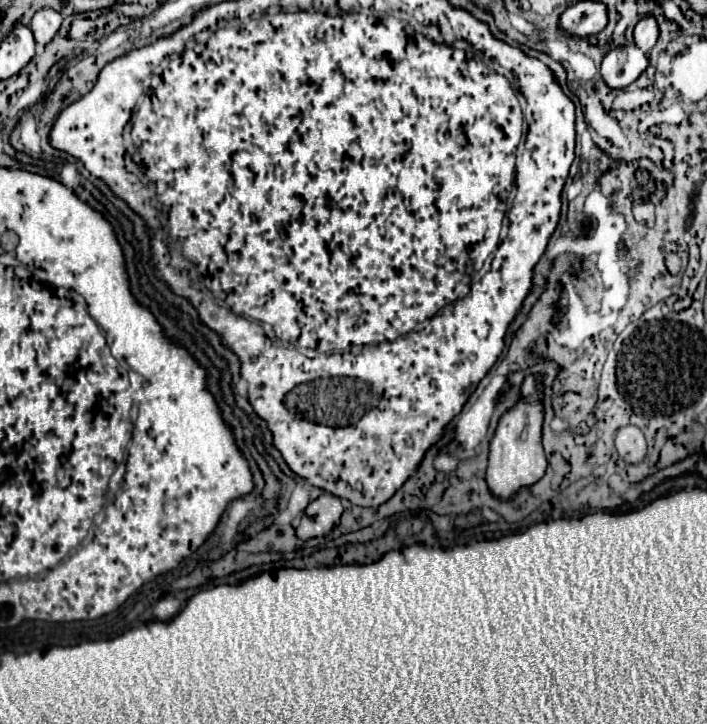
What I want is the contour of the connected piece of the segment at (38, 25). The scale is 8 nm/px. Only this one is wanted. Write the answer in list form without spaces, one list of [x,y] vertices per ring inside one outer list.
[[[41,9],[33,15],[33,21],[31,21],[31,31],[35,35],[35,41],[39,47],[45,47],[47,43],[53,41],[53,37],[57,35],[59,27],[63,23],[63,17],[53,11],[53,9]]]

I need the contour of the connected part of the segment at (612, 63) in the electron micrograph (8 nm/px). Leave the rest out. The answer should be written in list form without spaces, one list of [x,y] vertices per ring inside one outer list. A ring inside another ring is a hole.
[[[617,47],[609,51],[601,63],[601,77],[609,89],[623,89],[631,85],[649,65],[647,53],[637,47]]]

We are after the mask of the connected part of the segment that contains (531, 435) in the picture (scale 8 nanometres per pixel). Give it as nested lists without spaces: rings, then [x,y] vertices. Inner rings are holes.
[[[527,377],[523,387],[521,387],[521,397],[523,401],[519,401],[519,405],[515,409],[511,409],[509,413],[505,413],[499,421],[499,427],[495,431],[495,437],[491,439],[491,449],[489,449],[489,467],[487,467],[487,485],[493,497],[509,501],[513,499],[521,487],[531,487],[533,483],[537,483],[547,469],[547,459],[543,453],[543,445],[541,445],[541,423],[543,423],[543,405],[541,405],[541,389],[537,383],[537,377]]]

